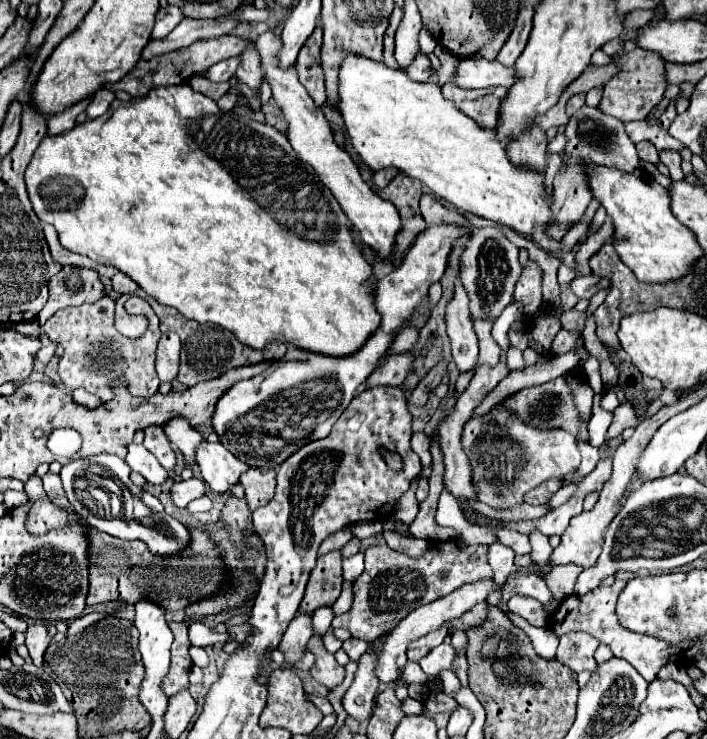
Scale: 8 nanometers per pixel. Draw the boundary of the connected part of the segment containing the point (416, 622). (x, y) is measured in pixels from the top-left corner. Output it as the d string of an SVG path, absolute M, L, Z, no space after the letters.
M479 580L479 582L475 582L475 584L465 584L465 586L461 586L459 590L451 592L451 594L445 596L445 598L439 598L439 600L435 600L435 602L431 602L431 604L425 604L425 606L419 606L417 610L413 610L407 618L403 618L403 620L385 636L385 640L383 640L379 646L371 646L371 648L369 648L371 652L377 654L377 678L379 678L381 682L385 682L385 684L393 682L393 680L403 672L403 668L405 668L405 662L407 662L407 644L409 644L409 642L413 642L413 640L417 640L417 638L429 634L431 630L439 630L439 628L445 624L445 620L459 618L459 616L461 616L463 612L467 612L471 606L475 606L475 604L481 602L481 600L485 600L493 590L495 590L495 582L493 582L493 580L491 580L491 582Z

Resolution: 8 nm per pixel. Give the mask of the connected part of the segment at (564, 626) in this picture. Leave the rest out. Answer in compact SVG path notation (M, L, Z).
M639 570L639 572L619 572L615 574L617 580L613 586L601 586L585 596L569 596L567 600L561 602L561 606L557 608L557 612L551 616L549 620L549 626L553 628L553 632L557 636L563 636L565 632L571 632L571 630L583 630L583 632L589 632L591 636L595 636L599 642L607 644L615 656L619 658L625 658L627 662L631 662L639 674L651 682L657 672L669 662L669 658L673 658L673 650L667 652L669 648L673 648L671 644L667 644L665 640L659 640L659 638L653 638L653 636L647 636L647 634L637 634L637 632L631 632L627 628L623 628L617 620L617 612L615 612L615 604L617 604L617 596L619 592L625 588L627 580L635 578L635 576L645 576L649 574L647 570Z

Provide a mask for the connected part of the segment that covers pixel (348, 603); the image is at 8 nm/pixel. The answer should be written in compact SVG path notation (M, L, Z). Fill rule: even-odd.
M343 582L343 592L337 598L337 602L333 604L333 610L351 610L353 606L353 590L351 590L351 582Z

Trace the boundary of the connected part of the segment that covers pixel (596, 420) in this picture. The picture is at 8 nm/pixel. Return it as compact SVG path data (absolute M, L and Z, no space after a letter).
M595 400L593 404L593 416L589 420L589 444L595 446L595 448L601 448L603 446L603 440L605 440L605 432L609 428L613 420L613 412L605 412L603 408L599 408L599 400Z

